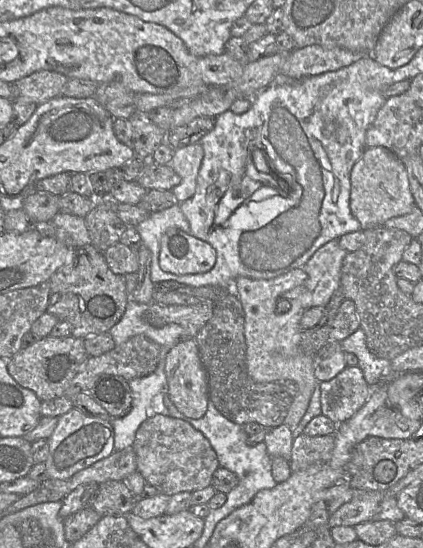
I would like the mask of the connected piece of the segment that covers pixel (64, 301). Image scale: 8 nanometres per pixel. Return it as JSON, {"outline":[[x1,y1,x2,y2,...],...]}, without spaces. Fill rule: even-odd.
{"outline":[[92,244,79,248,70,248,69,258,55,271,48,280,50,291,46,312,57,317,58,321,67,322,71,335,86,339,93,335,108,333,123,316,129,301,124,275,114,273,107,265,103,252]]}

